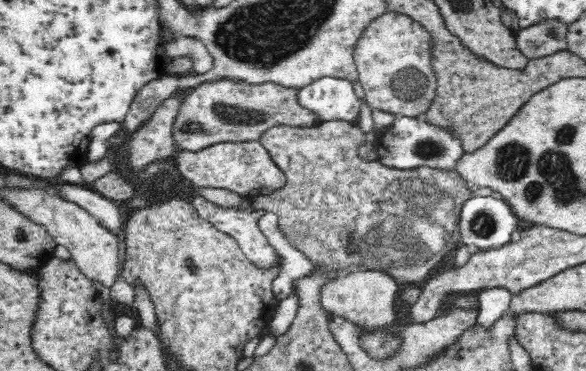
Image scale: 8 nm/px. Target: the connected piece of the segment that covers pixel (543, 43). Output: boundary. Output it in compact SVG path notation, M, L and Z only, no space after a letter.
M548 17L538 19L535 23L517 32L516 42L524 56L535 59L568 51L569 22Z

